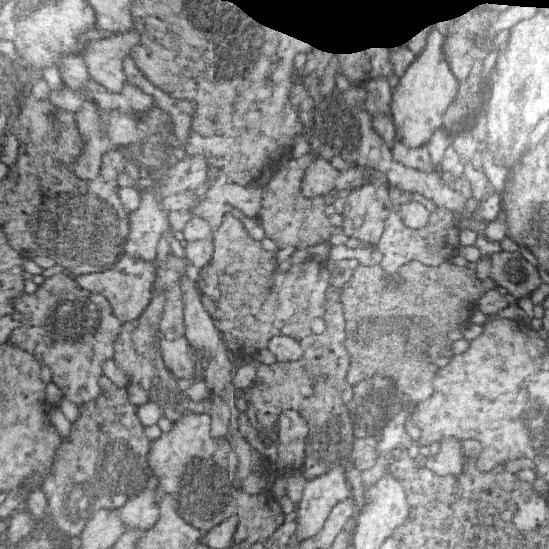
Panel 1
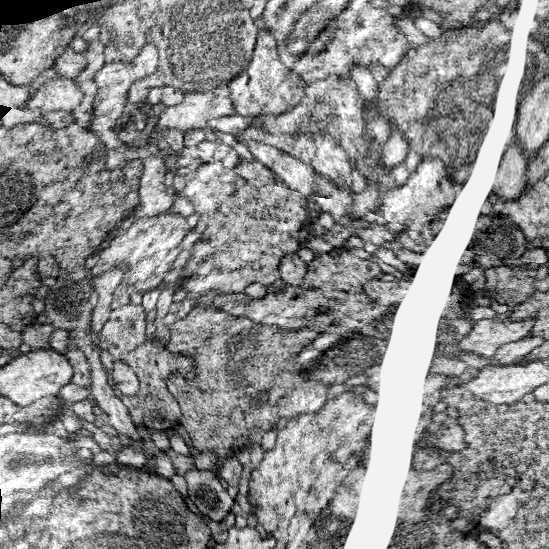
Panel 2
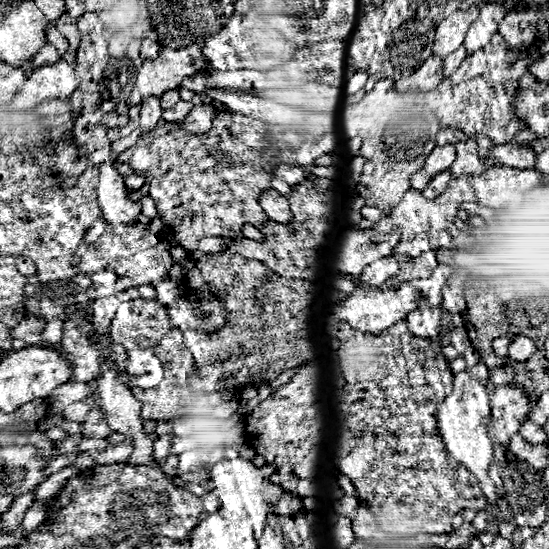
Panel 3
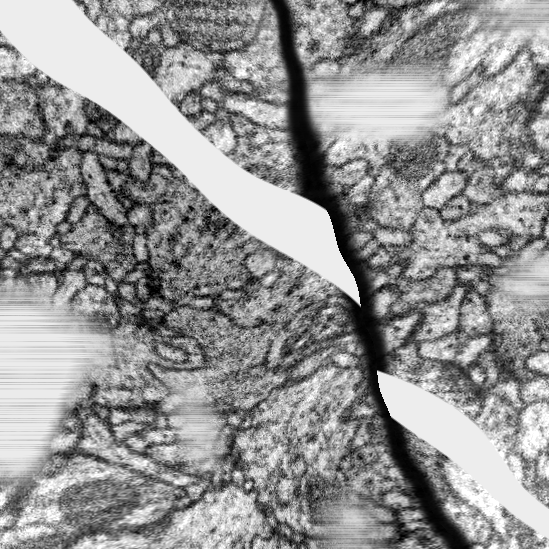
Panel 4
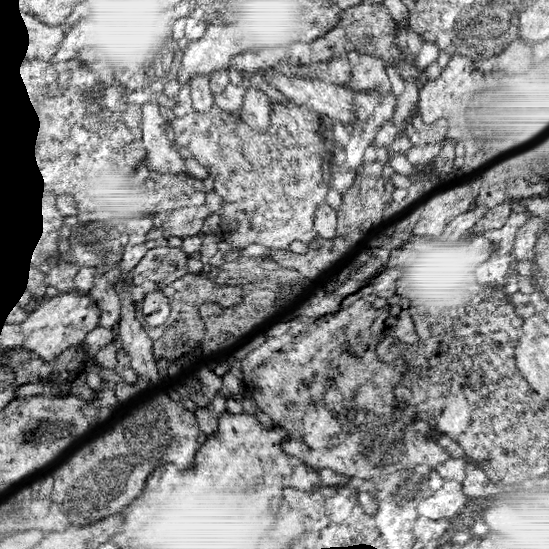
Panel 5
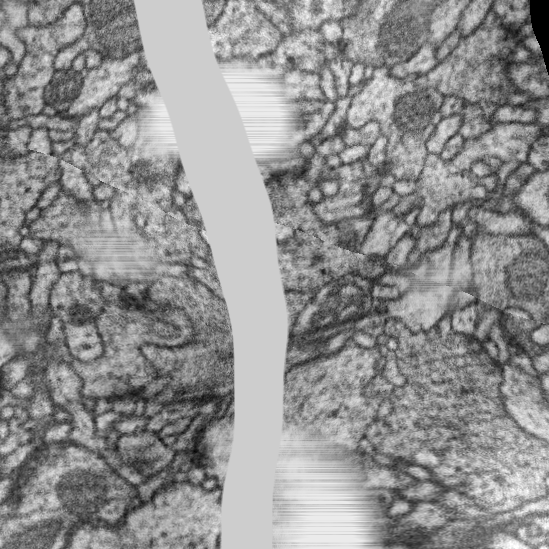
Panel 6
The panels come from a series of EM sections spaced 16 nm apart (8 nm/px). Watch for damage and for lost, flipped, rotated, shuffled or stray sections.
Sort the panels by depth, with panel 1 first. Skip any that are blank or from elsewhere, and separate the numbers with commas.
1, 2, 5, 3, 6, 4

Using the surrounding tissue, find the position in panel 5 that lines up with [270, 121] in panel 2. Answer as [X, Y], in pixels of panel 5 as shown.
[302, 50]

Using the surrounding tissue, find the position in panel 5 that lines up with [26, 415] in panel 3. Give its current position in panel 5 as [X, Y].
[65, 363]

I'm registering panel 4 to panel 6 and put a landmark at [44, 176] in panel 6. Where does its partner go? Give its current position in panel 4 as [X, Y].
[68, 189]

